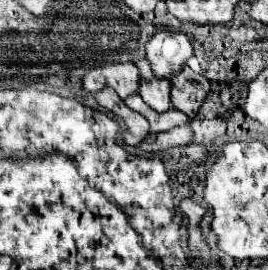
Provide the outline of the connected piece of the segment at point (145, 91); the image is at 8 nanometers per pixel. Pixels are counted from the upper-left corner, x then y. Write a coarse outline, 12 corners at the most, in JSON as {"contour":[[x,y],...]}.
{"contour":[[147,59],[141,71],[139,95],[155,111],[169,111],[173,83],[155,77]]}

